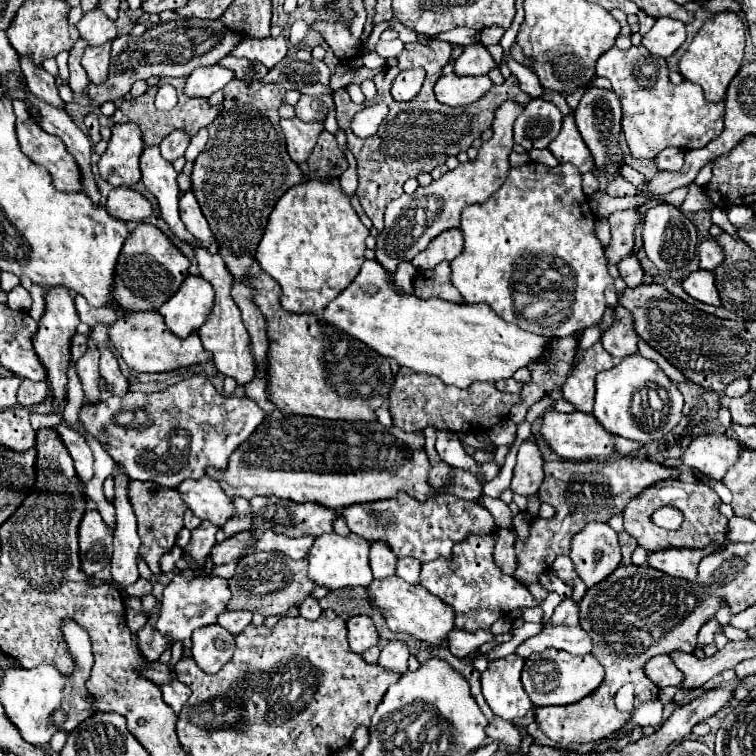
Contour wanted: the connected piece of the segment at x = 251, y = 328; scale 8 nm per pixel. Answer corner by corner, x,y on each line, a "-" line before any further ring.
259,61
251,63
251,79
231,79
225,89
223,109
217,119
207,127
209,141
203,155
195,159
191,183
193,193
207,217
219,253
233,275
231,295
241,309
243,325
251,337
251,355
255,357
257,371
267,375
267,327
259,307
253,301
253,287
245,285
251,263
255,261
255,249
263,237
269,215
279,201
279,197
293,185
303,181
301,169
289,159
285,149
285,135
279,127
279,105
283,103
283,93
275,83
263,83
267,67

